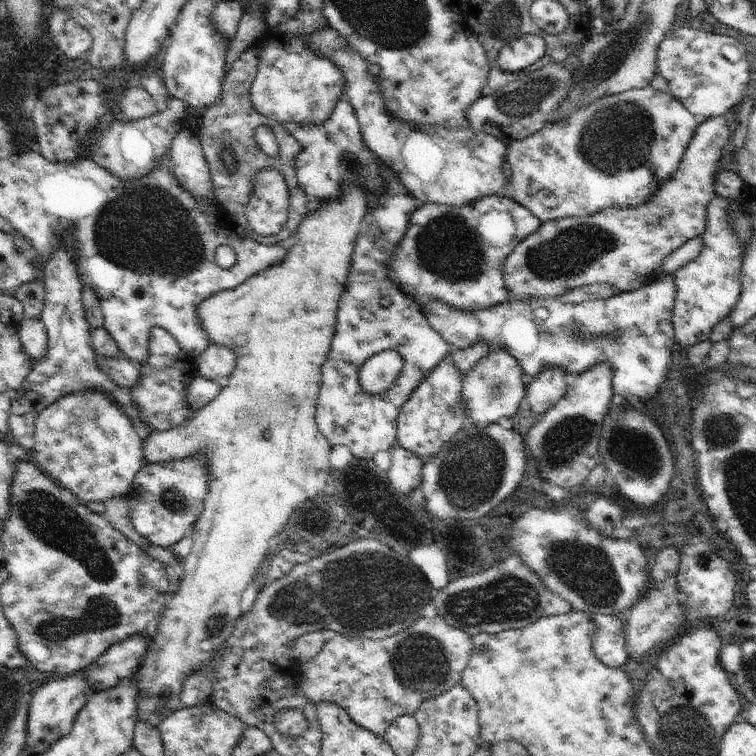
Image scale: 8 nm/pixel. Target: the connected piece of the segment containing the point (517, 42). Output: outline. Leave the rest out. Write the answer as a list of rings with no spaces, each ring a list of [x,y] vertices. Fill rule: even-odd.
[[[522,35],[500,48],[497,64],[502,72],[516,74],[538,62],[546,51],[546,41],[540,35]]]

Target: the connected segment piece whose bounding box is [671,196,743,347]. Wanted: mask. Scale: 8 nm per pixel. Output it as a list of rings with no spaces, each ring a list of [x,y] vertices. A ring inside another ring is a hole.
[[[715,196],[707,206],[707,229],[702,235],[704,248],[696,260],[674,274],[675,305],[672,322],[675,340],[683,347],[692,347],[710,338],[714,326],[728,316],[741,295],[741,246],[727,223],[727,206],[730,199]]]

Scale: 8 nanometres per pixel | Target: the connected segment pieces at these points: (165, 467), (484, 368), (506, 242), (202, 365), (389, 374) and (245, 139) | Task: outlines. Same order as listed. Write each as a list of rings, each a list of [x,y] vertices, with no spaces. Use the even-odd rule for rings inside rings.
[[[198,453],[144,465],[123,496],[136,532],[161,547],[170,548],[180,542],[204,510],[208,478],[207,460]]]
[[[505,349],[490,351],[472,370],[466,373],[463,380],[462,400],[467,412],[467,423],[484,428],[490,423],[498,423],[503,416],[512,417],[520,406],[520,400],[527,391],[528,380],[523,374],[518,361]]]
[[[492,195],[464,206],[453,207],[434,203],[422,203],[410,215],[408,228],[395,248],[389,275],[393,283],[420,306],[442,302],[463,311],[482,311],[495,304],[509,302],[505,290],[503,266],[509,254],[541,226],[541,220],[513,198]]]
[[[210,343],[196,357],[198,376],[222,385],[234,372],[236,360],[234,351],[227,346]]]
[[[388,349],[368,359],[358,369],[358,382],[366,396],[386,392],[396,380],[398,372],[403,367],[403,358],[399,352]]]
[[[258,38],[254,44],[250,44],[240,55],[240,58],[236,60],[223,80],[221,95],[217,103],[209,104],[209,107],[206,108],[195,133],[199,136],[205,157],[209,162],[214,193],[218,202],[223,206],[224,210],[237,218],[238,226],[251,239],[265,245],[273,245],[288,238],[296,228],[301,226],[302,218],[308,212],[308,206],[306,206],[308,198],[306,198],[304,189],[298,184],[295,165],[297,154],[302,150],[302,145],[286,130],[284,124],[260,114],[251,103],[251,84],[258,74],[259,60],[262,55],[265,55],[266,45],[268,45],[266,42],[262,42]],[[261,124],[270,126],[277,138],[279,153],[275,157],[264,153],[254,139],[254,131]],[[225,151],[235,156],[233,169],[229,169],[225,165],[223,159]],[[263,168],[278,169],[284,175],[289,186],[290,206],[288,220],[284,228],[273,235],[258,234],[251,228],[245,215],[245,210],[252,194],[254,175]]]

